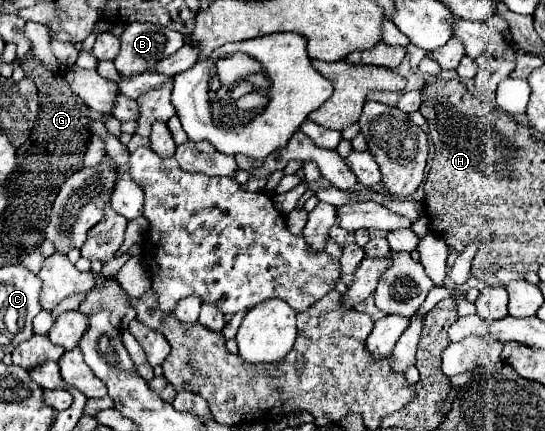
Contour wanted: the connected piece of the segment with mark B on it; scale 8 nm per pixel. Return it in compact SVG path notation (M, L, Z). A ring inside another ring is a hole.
M132 22L120 36L122 48L114 64L122 76L140 74L184 46L184 36L160 24Z

